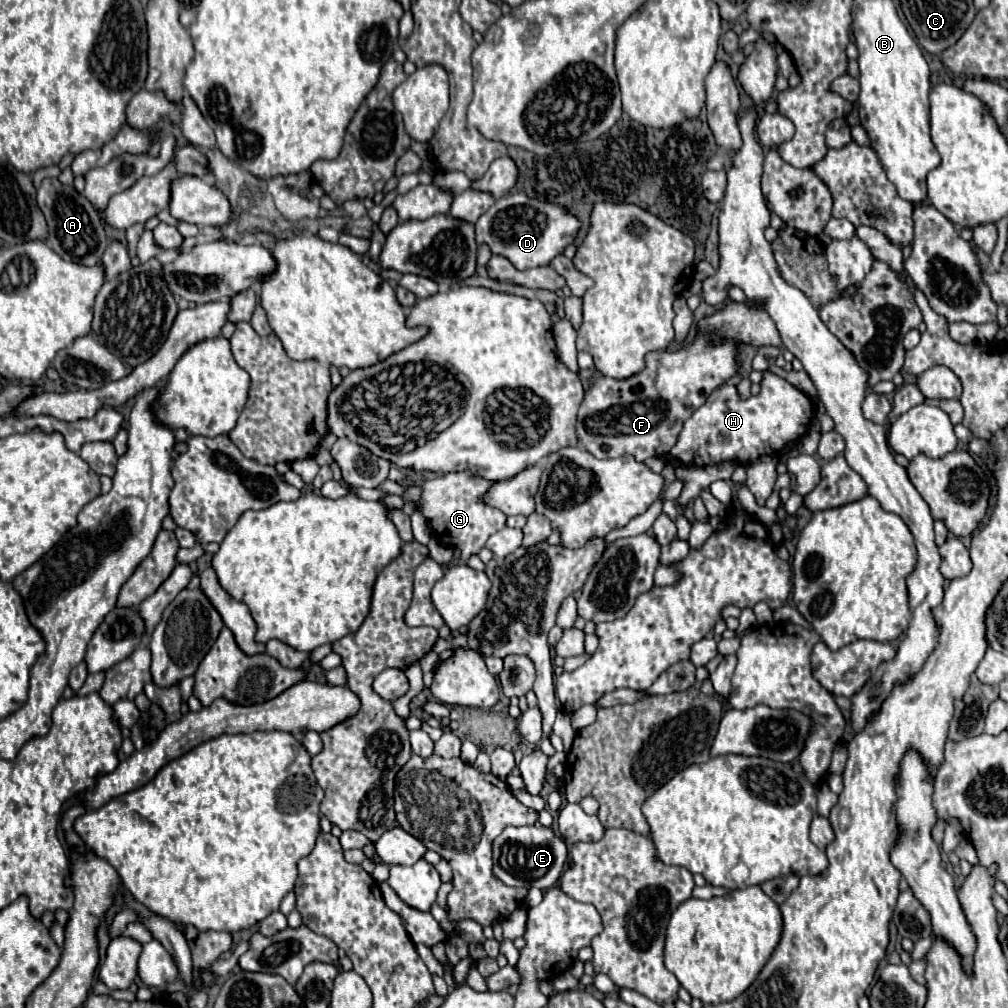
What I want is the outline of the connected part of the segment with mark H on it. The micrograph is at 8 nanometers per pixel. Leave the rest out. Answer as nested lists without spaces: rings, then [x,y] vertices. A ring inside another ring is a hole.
[[[764,370],[762,374],[760,394],[750,396],[748,400],[738,400],[738,392],[730,384],[718,386],[708,402],[684,422],[680,440],[670,454],[688,466],[708,466],[724,460],[750,464],[762,454],[778,454],[788,442],[800,440],[808,430],[808,422],[814,418],[812,402],[786,378],[776,376],[770,370]]]

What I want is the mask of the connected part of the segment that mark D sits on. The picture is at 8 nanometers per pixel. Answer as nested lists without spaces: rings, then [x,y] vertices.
[[[522,192],[506,194],[496,200],[476,222],[476,244],[486,244],[492,254],[502,256],[518,270],[548,266],[550,260],[574,240],[580,222],[566,214],[564,208],[550,202],[532,200]]]

